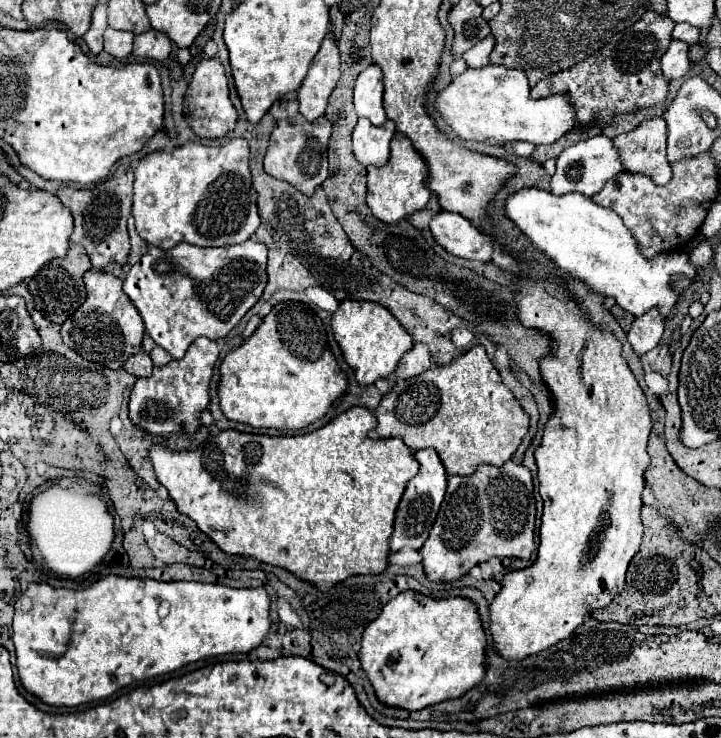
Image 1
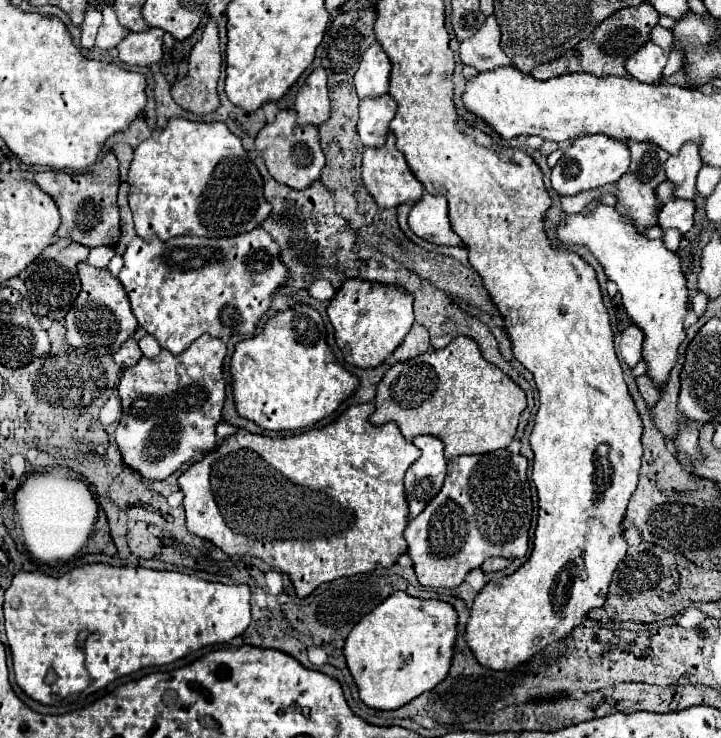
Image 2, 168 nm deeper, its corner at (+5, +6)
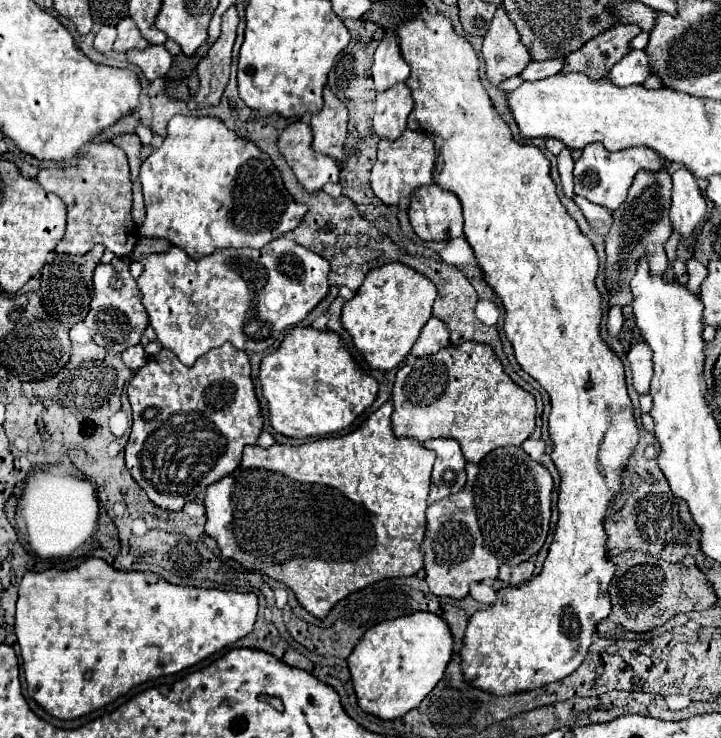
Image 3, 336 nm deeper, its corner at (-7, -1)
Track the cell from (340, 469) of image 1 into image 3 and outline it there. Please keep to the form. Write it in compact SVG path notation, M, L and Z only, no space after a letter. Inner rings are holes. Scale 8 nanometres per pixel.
M386 401L356 431L352 431L348 435L326 437L326 439L318 439L312 443L304 443L300 447L278 445L278 443L272 445L270 449L258 447L258 445L246 447L244 455L242 455L242 465L232 475L220 479L218 483L214 483L206 489L206 497L204 497L206 535L210 535L218 541L224 557L230 557L250 571L260 571L260 573L288 585L296 593L298 603L310 615L314 615L318 619L324 619L338 601L342 601L344 597L348 597L354 591L364 589L366 585L378 583L380 579L416 575L424 567L420 543L422 543L424 531L426 531L426 507L428 507L428 493L430 493L430 475L432 475L432 465L434 465L436 455L434 455L434 451L428 451L422 443L418 443L412 437L396 437L392 433L392 427L390 427L390 415L392 415L392 401Z

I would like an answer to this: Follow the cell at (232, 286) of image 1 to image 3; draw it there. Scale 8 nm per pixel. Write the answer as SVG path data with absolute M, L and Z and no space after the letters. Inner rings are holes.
M286 237L276 239L276 243L268 243L268 247L262 247L260 251L224 249L198 261L190 259L174 245L170 251L148 255L146 259L140 259L136 253L132 253L132 259L144 265L144 273L138 279L138 289L142 293L142 305L150 315L150 325L154 327L162 347L174 351L184 365L192 365L198 357L224 345L226 341L246 353L260 353L270 349L276 341L282 339L288 327L304 321L330 291L330 261Z

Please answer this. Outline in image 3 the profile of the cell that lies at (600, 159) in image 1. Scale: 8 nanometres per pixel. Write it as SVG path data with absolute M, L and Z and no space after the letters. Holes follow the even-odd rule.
M590 143L588 147L584 147L582 157L574 165L574 183L576 183L574 193L586 197L590 203L596 203L610 211L616 211L624 203L626 191L630 189L638 171L644 169L650 173L658 173L662 169L672 169L672 167L674 167L674 163L660 157L650 147L630 147L630 149L612 153L604 147L600 147L600 143Z

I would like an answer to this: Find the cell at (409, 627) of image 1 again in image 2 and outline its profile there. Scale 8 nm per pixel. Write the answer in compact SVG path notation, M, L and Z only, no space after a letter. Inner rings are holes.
M406 592L390 594L348 634L344 656L366 706L396 710L436 688L450 672L458 614L448 602L420 600Z

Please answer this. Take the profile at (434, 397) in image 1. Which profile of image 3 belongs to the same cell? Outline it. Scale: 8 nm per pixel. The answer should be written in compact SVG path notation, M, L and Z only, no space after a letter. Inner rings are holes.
M464 341L460 345L448 345L442 351L426 357L414 357L406 361L394 381L392 391L392 431L396 437L414 437L416 441L436 439L436 437L452 437L460 443L466 461L478 463L488 451L496 447L516 445L520 447L530 433L534 431L534 417L536 417L536 403L530 393L518 387L502 369L500 359L494 355L490 345Z

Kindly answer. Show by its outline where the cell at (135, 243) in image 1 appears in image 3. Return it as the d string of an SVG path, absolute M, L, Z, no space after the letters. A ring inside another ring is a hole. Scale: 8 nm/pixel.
M126 133L126 135L118 135L112 139L114 145L118 145L120 149L124 149L124 153L128 155L130 161L130 171L132 177L138 177L138 169L140 169L140 139L134 133Z

